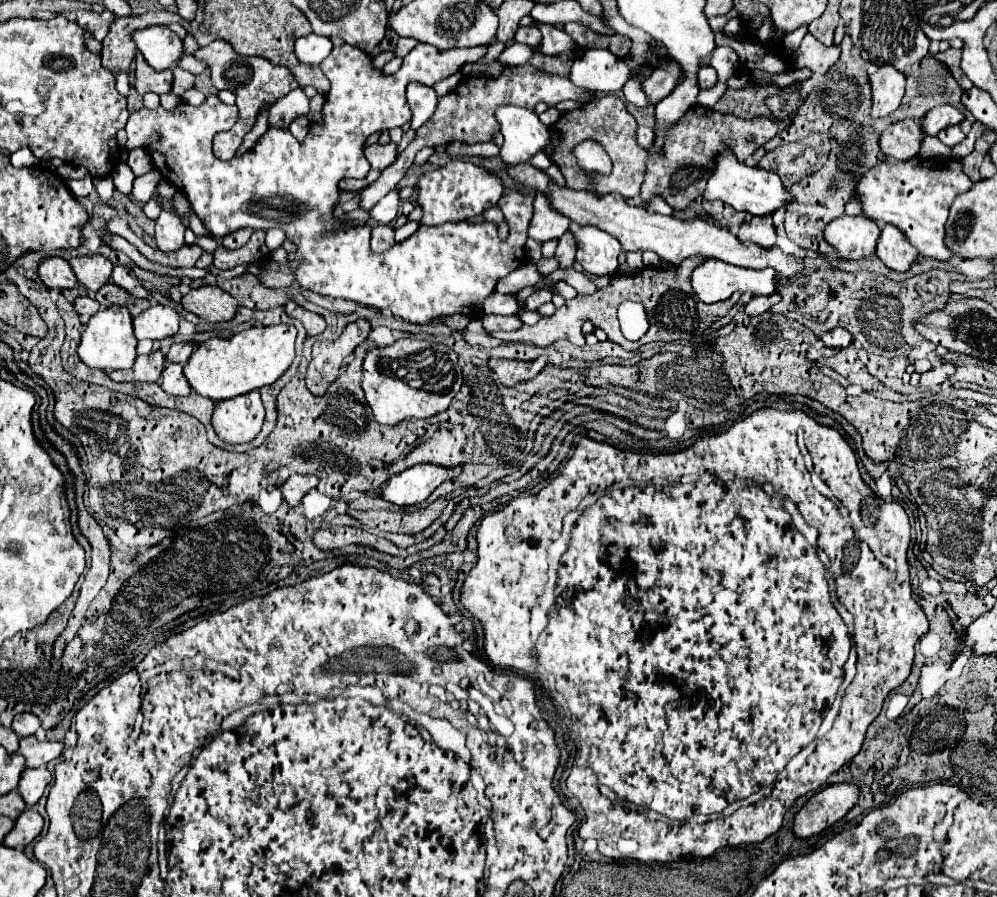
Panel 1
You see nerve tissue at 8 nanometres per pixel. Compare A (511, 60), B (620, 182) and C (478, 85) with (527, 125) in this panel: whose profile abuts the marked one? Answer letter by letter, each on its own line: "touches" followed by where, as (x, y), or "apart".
A: apart
B: touches (549, 136)
C: touches (508, 104)

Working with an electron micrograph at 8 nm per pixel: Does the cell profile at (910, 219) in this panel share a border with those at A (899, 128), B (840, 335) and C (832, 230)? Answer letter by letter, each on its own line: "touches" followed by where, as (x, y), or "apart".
A: touches (899, 160)
B: apart
C: touches (871, 219)

